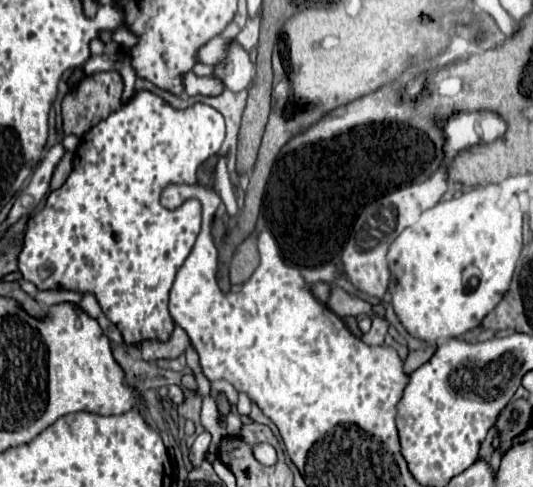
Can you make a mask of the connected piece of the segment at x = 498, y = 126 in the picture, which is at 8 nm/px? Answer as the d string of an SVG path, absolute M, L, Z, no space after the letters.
M488 111L478 113L458 113L448 119L444 125L446 145L444 145L444 163L448 163L458 151L472 147L476 143L490 143L502 137L506 123Z

